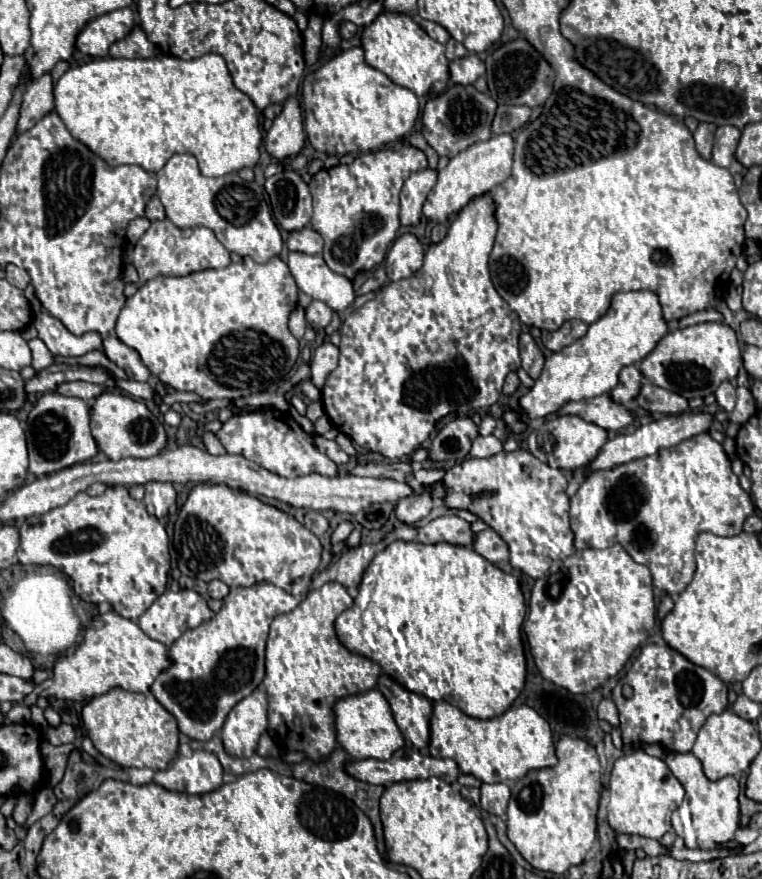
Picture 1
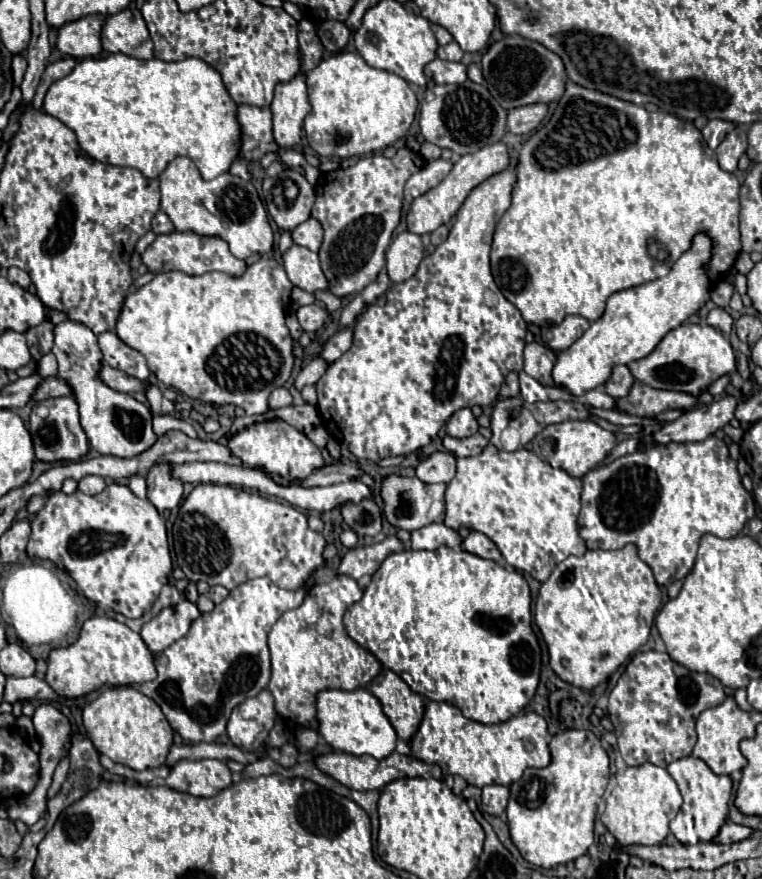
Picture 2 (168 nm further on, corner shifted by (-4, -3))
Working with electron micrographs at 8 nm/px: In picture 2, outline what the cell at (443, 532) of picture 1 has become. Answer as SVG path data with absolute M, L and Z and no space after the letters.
M432 523L412 531L412 549L438 549L440 545L460 549L462 537L458 531L446 527L444 523Z

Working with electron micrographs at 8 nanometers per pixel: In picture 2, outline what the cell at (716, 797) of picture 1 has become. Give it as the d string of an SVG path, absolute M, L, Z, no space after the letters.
M684 757L678 761L672 761L668 765L668 773L678 783L678 789L684 797L684 805L680 807L678 815L670 823L670 831L680 843L692 845L694 841L712 841L718 837L720 827L728 819L728 803L732 797L732 779L728 775L714 775L708 765L702 759L696 757Z

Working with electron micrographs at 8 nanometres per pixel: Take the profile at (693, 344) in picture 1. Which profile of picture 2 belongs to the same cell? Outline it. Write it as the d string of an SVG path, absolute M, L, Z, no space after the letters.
M684 323L672 329L648 357L632 361L628 367L638 381L654 389L682 391L698 397L700 393L708 391L714 381L736 371L736 353L720 329L706 323Z

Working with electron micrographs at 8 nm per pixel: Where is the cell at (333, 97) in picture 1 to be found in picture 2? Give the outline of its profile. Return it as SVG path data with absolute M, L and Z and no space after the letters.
M340 51L322 59L306 73L312 111L304 119L304 133L320 157L352 157L380 151L408 135L418 111L418 99L402 77L370 67L360 53Z

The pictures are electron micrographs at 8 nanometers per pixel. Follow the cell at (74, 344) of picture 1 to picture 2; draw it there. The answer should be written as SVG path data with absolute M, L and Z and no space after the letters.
M62 321L54 325L54 347L52 353L58 359L58 377L64 379L78 401L80 407L80 423L88 435L90 445L100 451L102 455L114 455L122 459L136 457L150 449L150 445L156 443L156 433L152 429L152 413L150 409L136 401L128 393L114 391L106 387L98 379L98 369L102 361L102 353L98 349L96 335L80 323L74 321Z

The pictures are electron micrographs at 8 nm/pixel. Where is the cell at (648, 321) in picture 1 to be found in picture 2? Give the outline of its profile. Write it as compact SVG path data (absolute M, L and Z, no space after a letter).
M696 235L692 247L674 263L666 277L614 293L606 303L604 315L594 321L576 343L558 353L552 369L554 385L580 397L602 387L610 379L614 365L628 365L650 355L668 331L682 325L710 299L712 283L704 273L704 265L708 261L710 239L706 235Z

